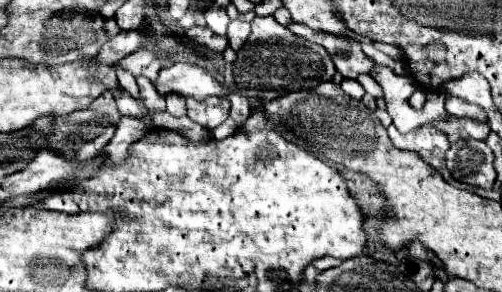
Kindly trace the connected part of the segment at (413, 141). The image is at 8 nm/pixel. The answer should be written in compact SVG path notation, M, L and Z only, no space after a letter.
M425 124L425 126L415 128L415 130L409 132L409 134L399 134L395 126L389 126L387 130L389 130L391 142L393 142L397 148L417 152L421 158L423 158L423 154L429 154L425 162L431 164L431 166L437 168L437 170L441 168L441 164L435 164L435 162L433 162L433 156L445 154L447 148L449 148L449 144L447 144L447 140L445 140L445 136L441 136L435 128L431 128L429 124Z

